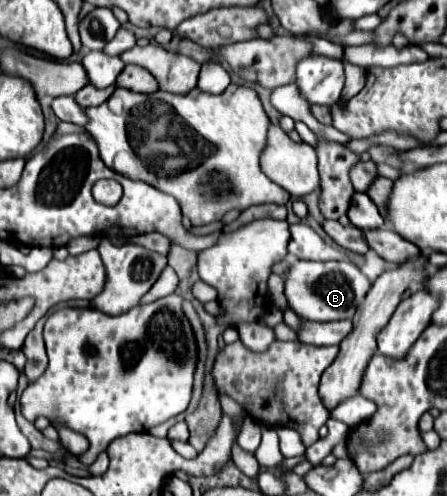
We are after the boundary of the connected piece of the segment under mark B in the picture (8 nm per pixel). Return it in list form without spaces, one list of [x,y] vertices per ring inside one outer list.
[[[294,261],[284,277],[284,293],[290,309],[302,319],[336,321],[352,319],[356,307],[370,289],[368,279],[350,261]]]

